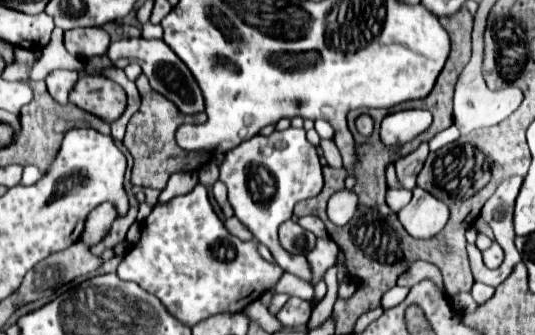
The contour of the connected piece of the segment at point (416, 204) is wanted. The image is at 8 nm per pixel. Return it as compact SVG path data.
M413 196L411 202L397 212L403 228L421 240L437 236L449 220L449 208L435 196Z

